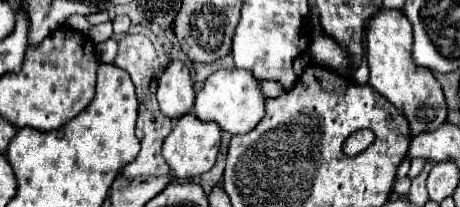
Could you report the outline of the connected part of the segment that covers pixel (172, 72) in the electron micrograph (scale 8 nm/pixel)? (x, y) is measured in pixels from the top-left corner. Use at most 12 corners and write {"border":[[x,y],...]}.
{"border":[[182,61],[158,81],[158,105],[170,119],[194,107],[194,85]]}

